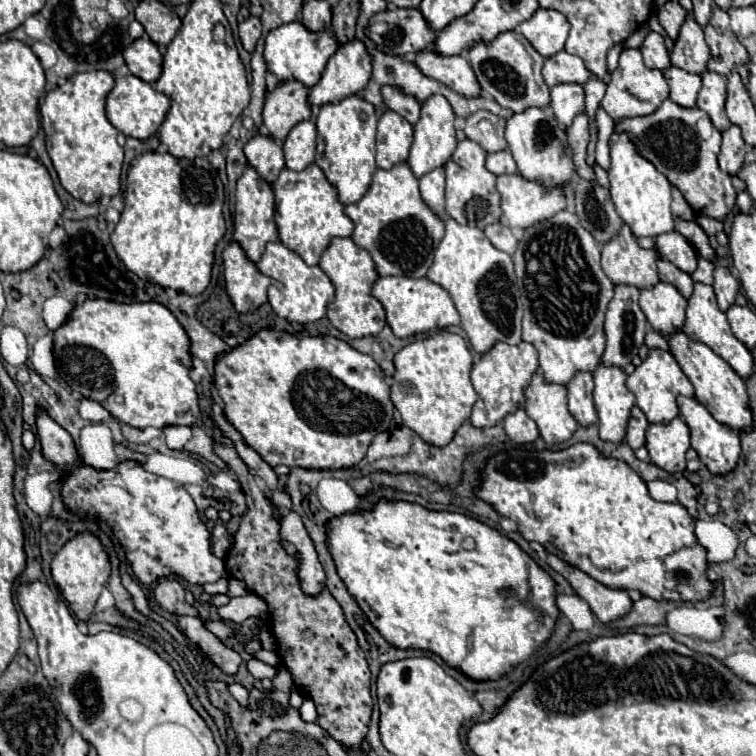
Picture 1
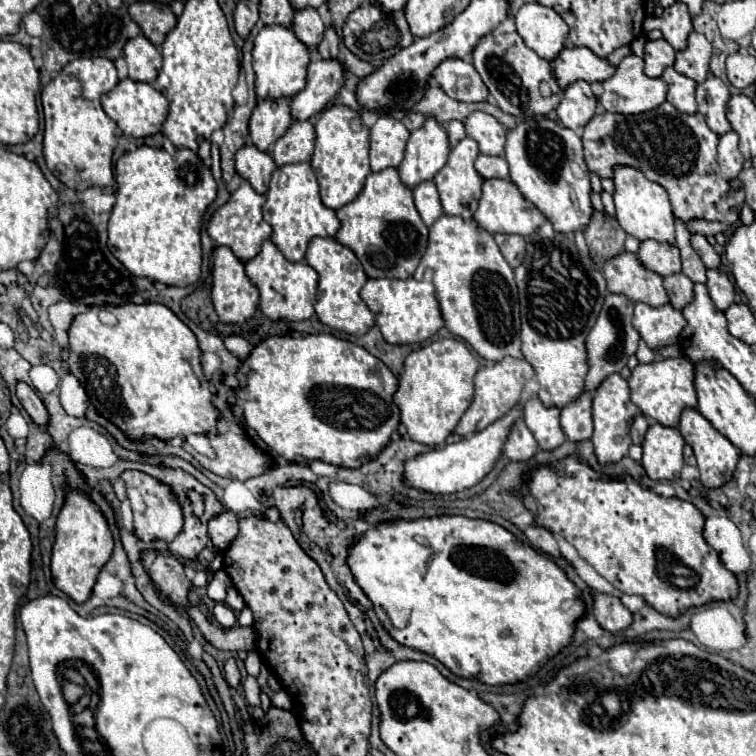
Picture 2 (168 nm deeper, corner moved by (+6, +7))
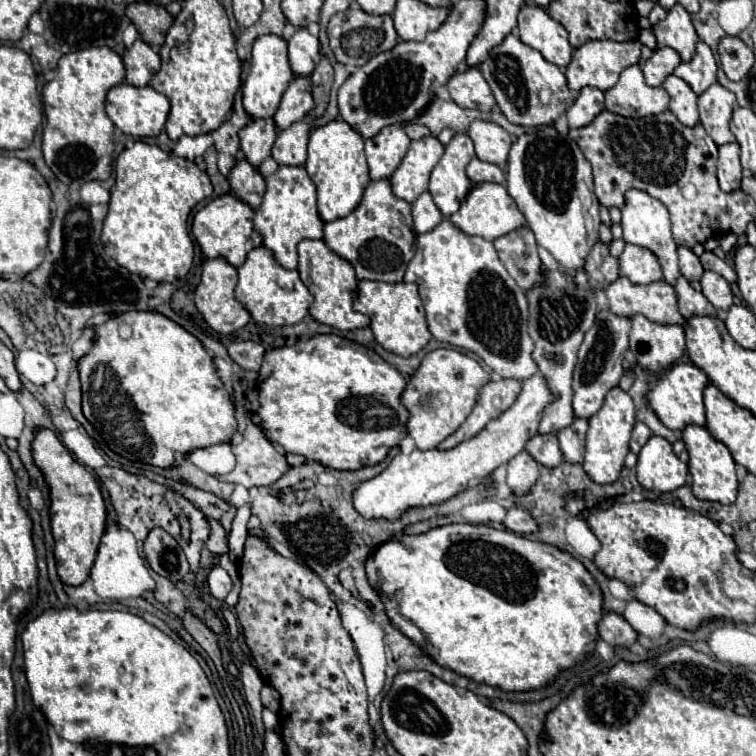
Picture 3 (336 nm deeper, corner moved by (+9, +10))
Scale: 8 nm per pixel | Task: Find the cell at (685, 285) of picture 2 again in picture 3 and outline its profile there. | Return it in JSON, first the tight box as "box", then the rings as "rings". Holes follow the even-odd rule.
{"box":[675,276,717,318],"rings":[[[683,276],[677,278],[675,292],[677,292],[677,306],[683,318],[689,318],[695,314],[711,314],[711,316],[717,314],[715,308],[709,304],[709,300],[701,292],[695,292]]]}

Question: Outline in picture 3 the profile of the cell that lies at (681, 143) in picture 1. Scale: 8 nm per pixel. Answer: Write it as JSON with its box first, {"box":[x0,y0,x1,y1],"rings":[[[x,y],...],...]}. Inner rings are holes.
{"box":[569,110,755,248],"rings":[[[603,110],[591,124],[583,128],[569,130],[569,138],[573,138],[587,160],[593,166],[593,190],[601,204],[607,208],[623,204],[623,194],[629,188],[645,190],[647,194],[659,198],[669,214],[673,224],[673,238],[677,244],[683,244],[687,248],[693,248],[695,242],[705,242],[707,238],[715,236],[717,232],[733,232],[733,234],[745,234],[747,224],[755,218],[755,202],[745,194],[743,190],[723,192],[717,184],[715,164],[717,164],[717,146],[715,142],[705,134],[703,126],[685,126],[677,120],[677,116],[671,110],[665,110],[655,116],[645,118],[623,118],[619,114],[613,114],[609,110]]]}

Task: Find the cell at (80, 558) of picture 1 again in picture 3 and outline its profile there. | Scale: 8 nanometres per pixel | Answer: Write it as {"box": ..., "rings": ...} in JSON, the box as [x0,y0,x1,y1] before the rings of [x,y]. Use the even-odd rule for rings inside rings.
{"box":[33,430,107,586],"rings":[[[39,430],[35,434],[33,440],[33,458],[35,464],[43,470],[45,480],[51,488],[51,528],[53,528],[53,538],[55,538],[55,560],[57,560],[57,574],[61,578],[63,584],[67,586],[79,586],[87,580],[91,566],[95,562],[97,556],[97,548],[101,544],[101,536],[105,534],[105,524],[107,524],[107,508],[99,490],[97,480],[93,478],[93,474],[89,474],[79,462],[73,460],[73,456],[67,452],[67,448],[59,442],[59,438],[55,436],[55,432],[51,430]]]}

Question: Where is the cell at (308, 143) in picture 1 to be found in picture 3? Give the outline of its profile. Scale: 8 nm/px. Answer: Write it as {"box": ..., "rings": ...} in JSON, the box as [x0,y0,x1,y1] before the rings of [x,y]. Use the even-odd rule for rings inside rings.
{"box":[271,122,309,166],"rings":[[[295,122],[277,134],[271,158],[281,166],[301,166],[307,160],[307,142],[309,126],[305,122]]]}

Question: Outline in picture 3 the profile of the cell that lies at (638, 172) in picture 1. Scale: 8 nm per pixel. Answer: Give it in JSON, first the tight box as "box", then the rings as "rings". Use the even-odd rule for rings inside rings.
{"box":[621,190,679,284],"rings":[[[627,190],[625,192],[625,202],[621,206],[621,226],[623,226],[623,240],[627,244],[637,244],[649,248],[657,258],[665,274],[667,284],[675,284],[679,276],[679,266],[677,266],[677,244],[671,238],[671,222],[669,222],[669,212],[665,210],[665,204],[643,190]]]}

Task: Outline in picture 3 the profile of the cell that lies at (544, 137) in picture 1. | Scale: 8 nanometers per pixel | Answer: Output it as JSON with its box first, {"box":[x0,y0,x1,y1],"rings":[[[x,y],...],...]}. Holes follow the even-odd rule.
{"box":[507,126,599,274],"rings":[[[537,126],[521,134],[507,158],[507,192],[523,212],[537,244],[547,248],[571,274],[583,268],[585,256],[599,238],[599,200],[593,194],[589,162],[577,142],[559,134],[553,126]]]}

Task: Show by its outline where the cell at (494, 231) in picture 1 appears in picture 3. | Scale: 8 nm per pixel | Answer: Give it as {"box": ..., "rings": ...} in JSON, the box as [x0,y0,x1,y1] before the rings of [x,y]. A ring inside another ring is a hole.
{"box":[493,226,543,290],"rings":[[[527,226],[493,240],[493,244],[503,266],[523,290],[529,290],[543,280],[537,242]]]}

